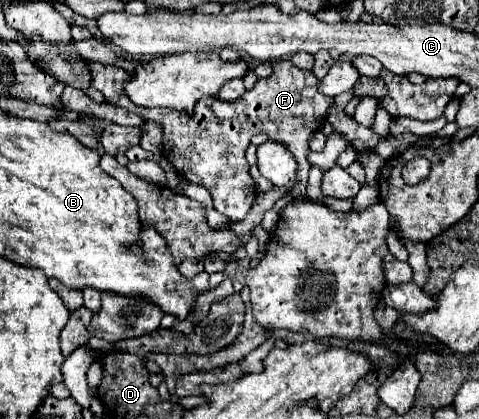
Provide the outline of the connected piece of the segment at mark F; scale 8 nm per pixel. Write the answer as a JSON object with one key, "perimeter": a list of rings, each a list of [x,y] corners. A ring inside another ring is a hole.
{"perimeter":[[[87,61],[91,73],[91,87],[101,91],[107,101],[113,105],[125,107],[131,113],[137,113],[145,121],[155,121],[163,127],[163,155],[165,159],[177,169],[177,173],[187,179],[189,183],[203,185],[211,197],[213,207],[223,213],[225,217],[233,219],[235,223],[245,219],[247,211],[251,209],[257,189],[249,175],[249,163],[245,159],[245,149],[251,145],[251,137],[257,133],[267,133],[275,137],[287,147],[291,147],[293,157],[297,159],[297,187],[291,195],[307,197],[307,177],[309,177],[309,139],[311,135],[325,123],[327,111],[333,105],[333,99],[321,95],[317,91],[319,79],[313,71],[297,69],[291,61],[277,61],[273,63],[273,75],[259,79],[251,91],[241,95],[237,101],[221,101],[217,97],[199,99],[193,111],[169,111],[169,109],[145,109],[133,107],[133,103],[125,97],[125,83],[129,81],[129,73],[113,63],[93,63]]]}

